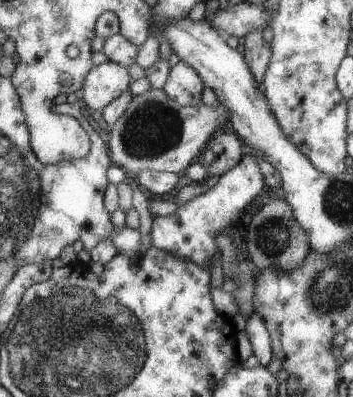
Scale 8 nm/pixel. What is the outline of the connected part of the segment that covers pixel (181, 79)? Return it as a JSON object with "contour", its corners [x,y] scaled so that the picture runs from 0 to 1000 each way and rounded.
{"contour":[[[504,154],[476,179],[473,207],[456,224],[499,262],[535,270],[569,257],[572,222],[578,217],[558,181],[524,156]]]}

